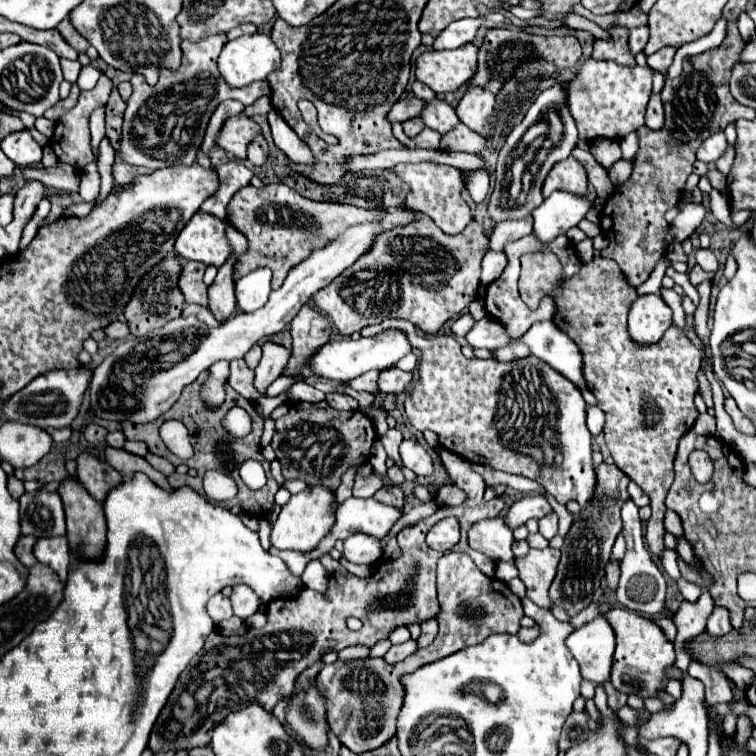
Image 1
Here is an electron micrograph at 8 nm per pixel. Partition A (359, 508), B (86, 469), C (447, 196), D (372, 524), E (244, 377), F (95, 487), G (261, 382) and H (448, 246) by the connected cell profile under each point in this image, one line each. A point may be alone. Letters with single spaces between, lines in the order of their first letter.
A D
B F
C
E
G
H

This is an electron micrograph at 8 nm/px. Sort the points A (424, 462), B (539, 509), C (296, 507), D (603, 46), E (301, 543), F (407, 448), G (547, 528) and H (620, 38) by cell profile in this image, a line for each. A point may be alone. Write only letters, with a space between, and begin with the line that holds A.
A F
B
C E
D H
G

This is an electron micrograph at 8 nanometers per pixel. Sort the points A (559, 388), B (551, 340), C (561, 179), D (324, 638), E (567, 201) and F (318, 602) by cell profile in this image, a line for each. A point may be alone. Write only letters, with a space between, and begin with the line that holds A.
A
B
C
D F
E

